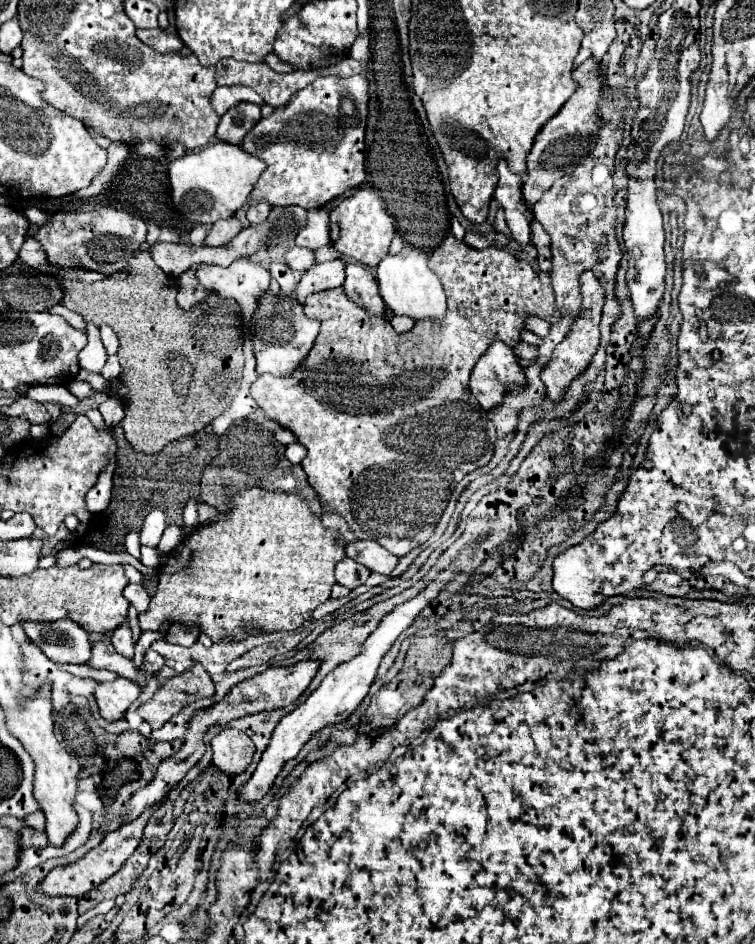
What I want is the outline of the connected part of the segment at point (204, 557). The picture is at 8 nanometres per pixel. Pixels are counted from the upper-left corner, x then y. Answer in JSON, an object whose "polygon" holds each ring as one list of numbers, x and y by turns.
{"polygon":[[250,488,244,494,232,496,230,502,230,514,220,514,214,524,198,526,198,530,182,542,180,552,166,558,150,608,138,616,142,632,160,630,166,620,170,620,170,624,182,622,188,628,198,628,206,632,214,644,218,644,226,632,234,634,234,640,244,640,254,632,292,632,310,620,318,604,330,598,330,590,336,584,334,566,346,556,344,540,338,532,328,532,300,496]]}

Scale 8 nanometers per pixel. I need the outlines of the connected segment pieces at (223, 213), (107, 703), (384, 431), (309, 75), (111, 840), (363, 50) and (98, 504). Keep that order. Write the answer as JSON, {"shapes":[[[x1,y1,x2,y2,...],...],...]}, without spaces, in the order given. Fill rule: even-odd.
{"shapes":[[[222,140,200,150,186,152,184,156,170,162,174,208,178,208,194,224,214,224,218,220,230,218,248,202,250,192,262,172,264,162,260,158,244,152,242,146]],[[116,678,114,682,98,684,94,696,102,718,108,722,116,722,124,718,126,710,136,702,136,698,140,696,140,686,132,684,132,680]],[[448,234,446,240,432,252,428,266,440,278,444,292,448,296,448,312,440,324,416,322,416,326,410,332,396,334,388,320,376,320,374,316,368,316,368,312,364,312,364,308,352,304,344,296,342,286,332,288,332,290,324,290,324,292,316,292,316,294,308,296,306,304,304,304,304,314,308,318,322,320,322,328,320,328,320,334,316,338,314,348,310,350,310,356,304,358,304,364,296,370,296,376,276,378,272,374,264,374,252,384,252,396,258,402,258,406,266,412,266,416,272,420,280,420,280,424,284,424,284,428,292,428,292,432,296,432,298,442,302,446,306,446,308,458,302,460,302,468,308,474,308,484,316,490,322,504,330,512,338,512,348,522,350,530,356,534,358,540,376,540,380,546,384,546,388,552,392,552,396,556,408,554,410,550,418,548,420,544,424,544,434,534,434,530,440,522,440,516,446,510,446,504,448,504,448,498,450,498,454,486,466,474,486,466,494,454,494,444,496,444,494,424,490,424,490,440,488,440,488,414,486,414,486,410,480,408,480,404,474,404,474,396,472,396,470,386,468,386,472,368,478,362,478,358,486,352,486,348,494,340,502,340,504,344,514,348,520,342,520,330,524,330,526,318,530,318,530,316,544,318,550,324,556,324,556,320,562,318,560,310,556,308,554,290,548,284,540,282,538,274,532,270,532,266,528,262,512,256,509,251,502,250,502,248,492,246,484,248,484,250,476,250,476,248,470,248,468,244,456,240,452,234]],[[224,58,216,64,218,86,234,86,234,84,250,86,257,89,265,104,270,104,274,108,284,106,296,90,300,90,302,86,306,86,316,78,318,74,312,70,278,74,264,62,252,64,252,62,238,62,232,58]],[[162,802,146,808,136,820,128,822,128,824,122,824,118,830,110,832,100,846,92,848,80,862,76,864,70,864,70,866,60,866,60,868,54,868,40,884,40,890,46,894,46,896,82,896,86,892,90,892,92,888,96,888,98,884,102,884,104,880,108,880,112,874,116,874,124,864,126,860,132,856,132,852,138,848,138,844,142,842,142,836,144,836,144,826,148,824,150,816,162,806]],[[366,32,364,38,358,38,356,40,356,44,352,46,350,56,354,60,368,60,368,56,370,56,370,34,368,32]],[[109,456,108,466,106,470,100,474,100,480,98,480,96,488,92,488,92,490,86,494,86,508,88,508,88,512,98,514,98,512,102,512,102,510,108,506,108,502,111,500,112,478,115,468,116,457]]]}

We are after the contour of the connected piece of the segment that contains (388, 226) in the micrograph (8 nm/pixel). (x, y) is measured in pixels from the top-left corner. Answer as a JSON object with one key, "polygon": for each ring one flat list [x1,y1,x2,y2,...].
{"polygon":[[358,188,350,196,342,198,340,204,330,212,330,238,332,246,350,256,364,266,378,266,378,262,388,254,390,242,396,234,394,218,386,212,384,200,372,188]]}

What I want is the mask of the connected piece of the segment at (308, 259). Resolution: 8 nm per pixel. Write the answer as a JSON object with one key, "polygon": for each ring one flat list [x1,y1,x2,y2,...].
{"polygon":[[290,248,286,252,286,262,292,270,300,270,300,272,306,272,310,270,314,264,316,264,316,258,314,258,314,250,310,248]]}

